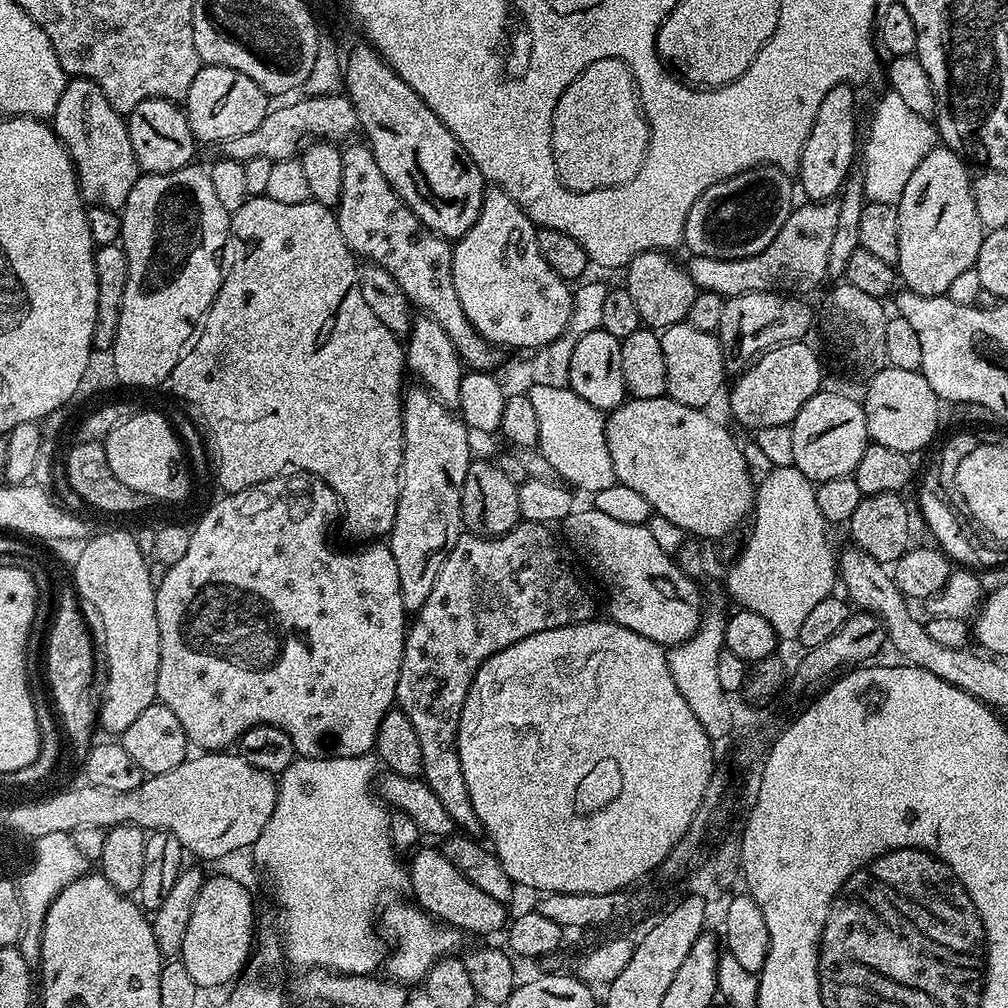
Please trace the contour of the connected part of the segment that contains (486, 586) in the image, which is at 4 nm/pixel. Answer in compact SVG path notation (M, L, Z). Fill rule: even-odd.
M521 522L501 536L474 536L462 534L450 550L442 570L438 570L438 582L430 590L430 598L415 613L413 622L404 638L402 666L398 674L395 703L399 711L410 718L414 734L418 734L418 746L422 746L422 779L438 794L442 806L450 814L453 825L461 833L473 838L481 835L478 814L470 802L470 790L466 790L466 777L462 775L462 762L458 758L458 722L462 718L462 706L468 697L470 686L486 658L522 642L530 634L542 630L554 630L571 624L583 624L593 619L592 600L580 580L568 569L560 557L560 548L552 537L553 529L543 524Z

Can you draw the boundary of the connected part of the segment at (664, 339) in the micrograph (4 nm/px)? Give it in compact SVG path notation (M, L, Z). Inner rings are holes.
M685 322L663 329L659 338L662 358L666 358L667 396L674 402L682 402L682 406L707 409L707 404L719 394L724 384L726 355L717 333L694 330L694 326Z

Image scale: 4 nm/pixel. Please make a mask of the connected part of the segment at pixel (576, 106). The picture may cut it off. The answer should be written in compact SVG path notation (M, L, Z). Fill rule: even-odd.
M618 59L592 62L563 92L551 120L551 150L556 175L568 189L615 188L636 176L651 140L651 127L637 93L629 65Z

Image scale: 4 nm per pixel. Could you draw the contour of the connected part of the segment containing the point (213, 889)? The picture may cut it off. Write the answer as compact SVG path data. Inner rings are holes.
M209 875L194 904L194 914L190 914L190 926L186 926L186 939L182 941L178 957L197 988L228 986L243 973L248 957L254 951L257 927L256 908L247 886L239 884L232 876Z

